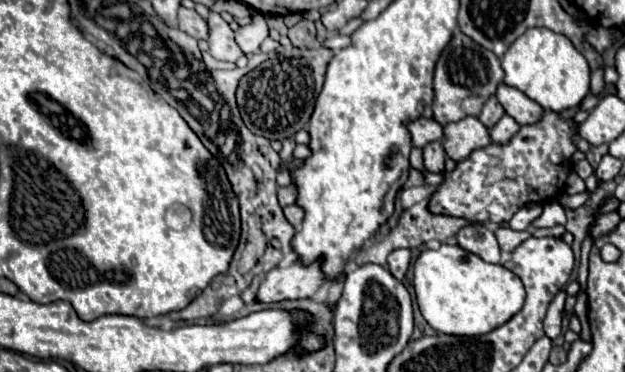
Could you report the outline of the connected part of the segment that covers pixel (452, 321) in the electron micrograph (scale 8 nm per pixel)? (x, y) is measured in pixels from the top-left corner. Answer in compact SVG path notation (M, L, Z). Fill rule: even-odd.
M442 245L440 249L432 251L426 249L416 259L414 265L414 291L418 307L424 315L424 319L440 333L448 335L484 335L500 325L504 325L512 315L516 315L524 305L524 285L518 275L508 271L504 265L486 263L474 253L464 251L458 245Z

